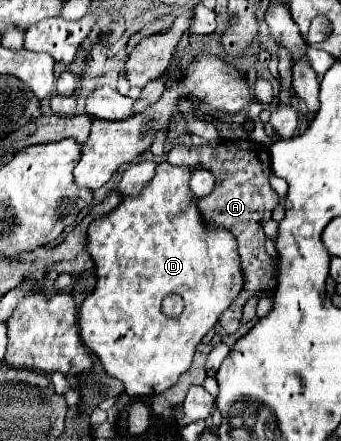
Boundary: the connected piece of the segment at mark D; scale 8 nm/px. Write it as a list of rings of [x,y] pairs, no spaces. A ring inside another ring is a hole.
[[[158,164],[156,176],[138,198],[124,198],[118,208],[94,220],[88,230],[88,252],[94,258],[98,282],[94,292],[80,306],[80,338],[100,358],[104,370],[126,386],[126,394],[130,396],[154,396],[172,388],[180,374],[192,364],[200,340],[212,330],[218,316],[244,286],[236,238],[224,228],[208,230],[204,226],[196,206],[198,198],[188,186],[190,174],[186,166]],[[172,292],[184,298],[184,310],[176,318],[160,310],[164,296]]]

